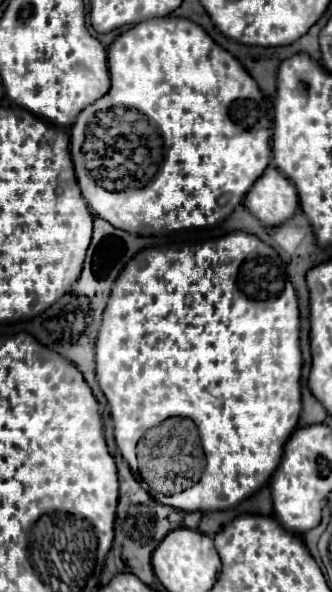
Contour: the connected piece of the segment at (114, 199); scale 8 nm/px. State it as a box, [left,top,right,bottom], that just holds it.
[72,18,272,234]

